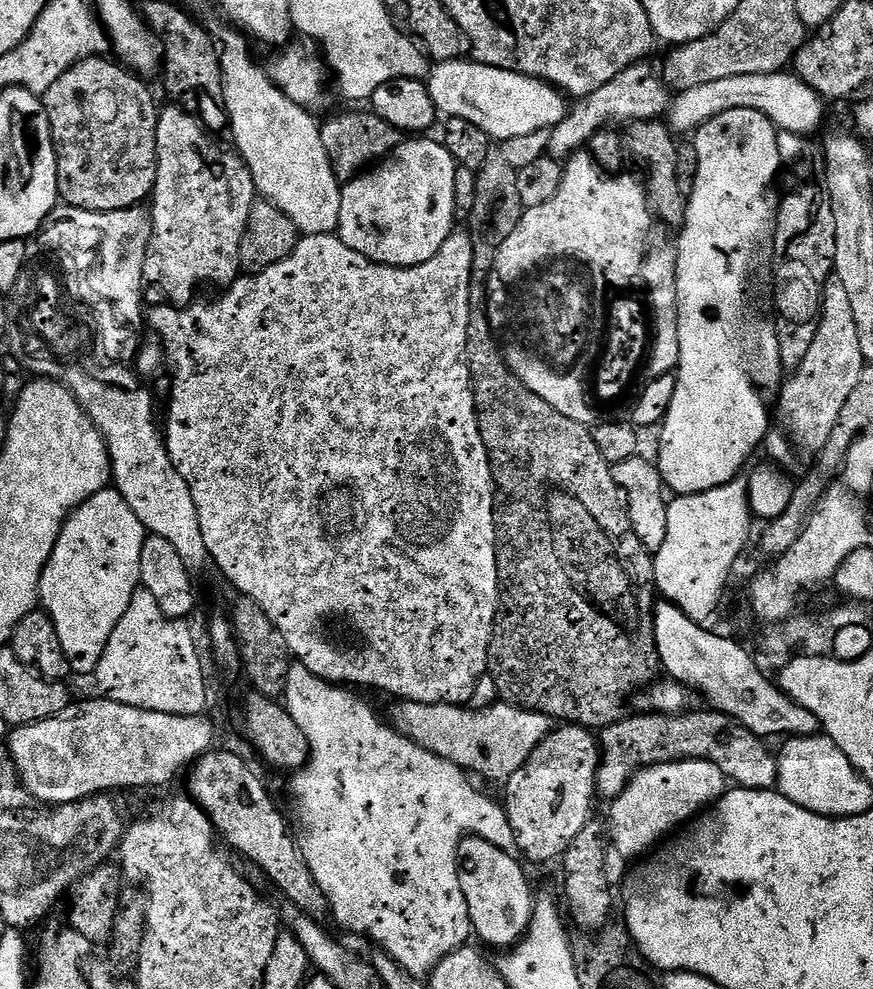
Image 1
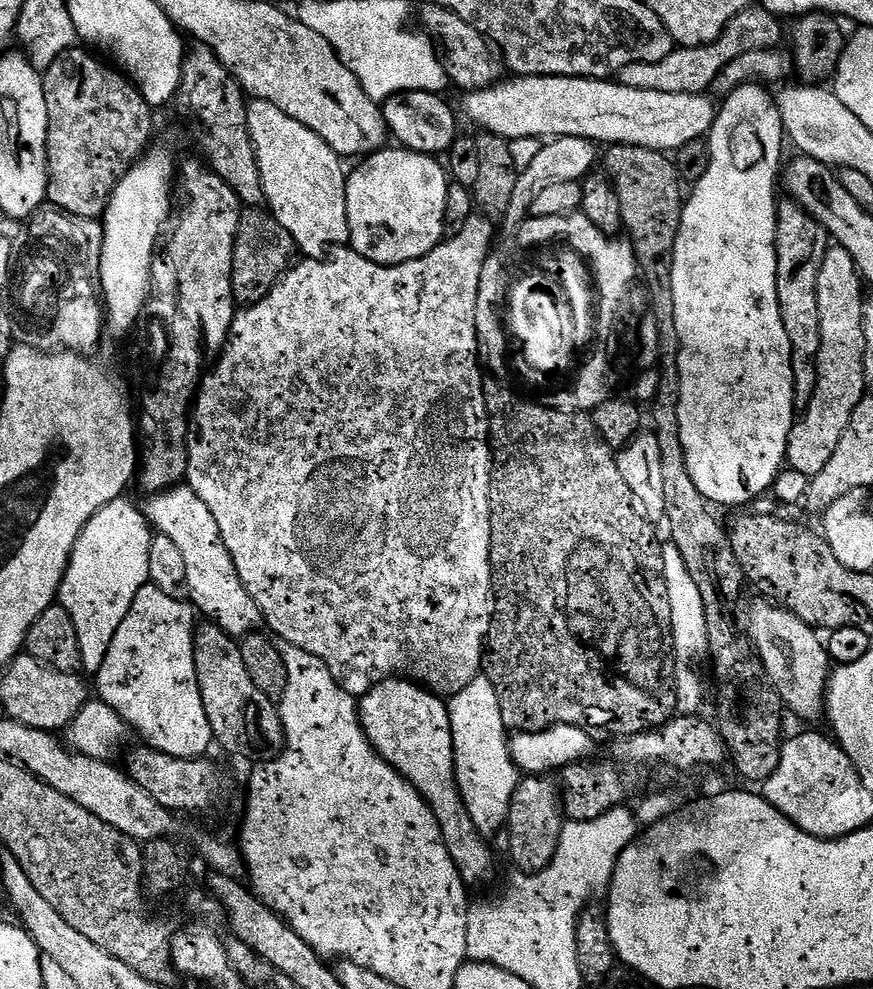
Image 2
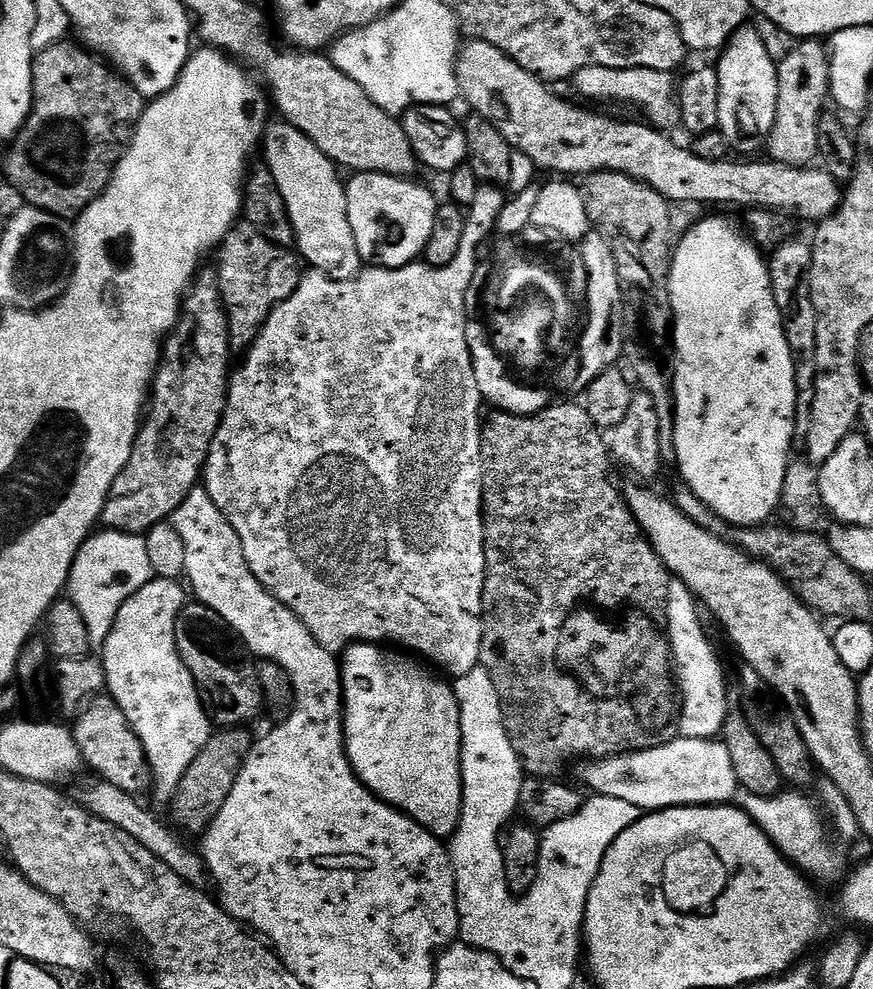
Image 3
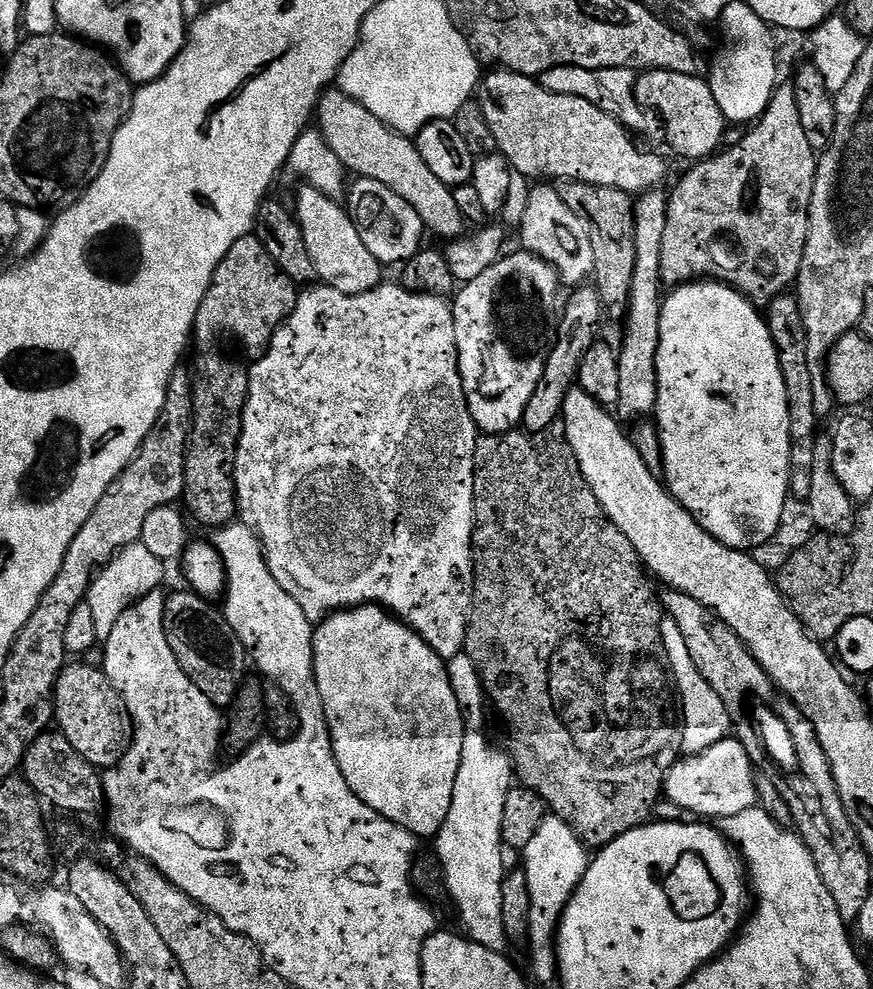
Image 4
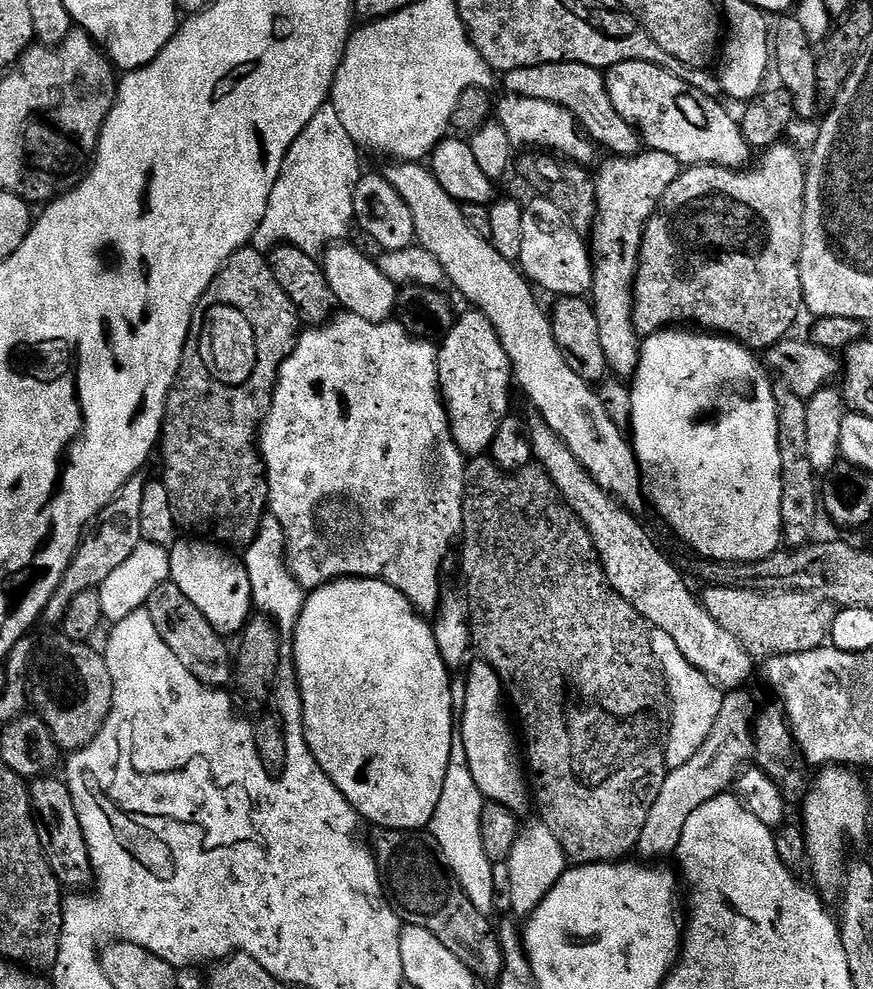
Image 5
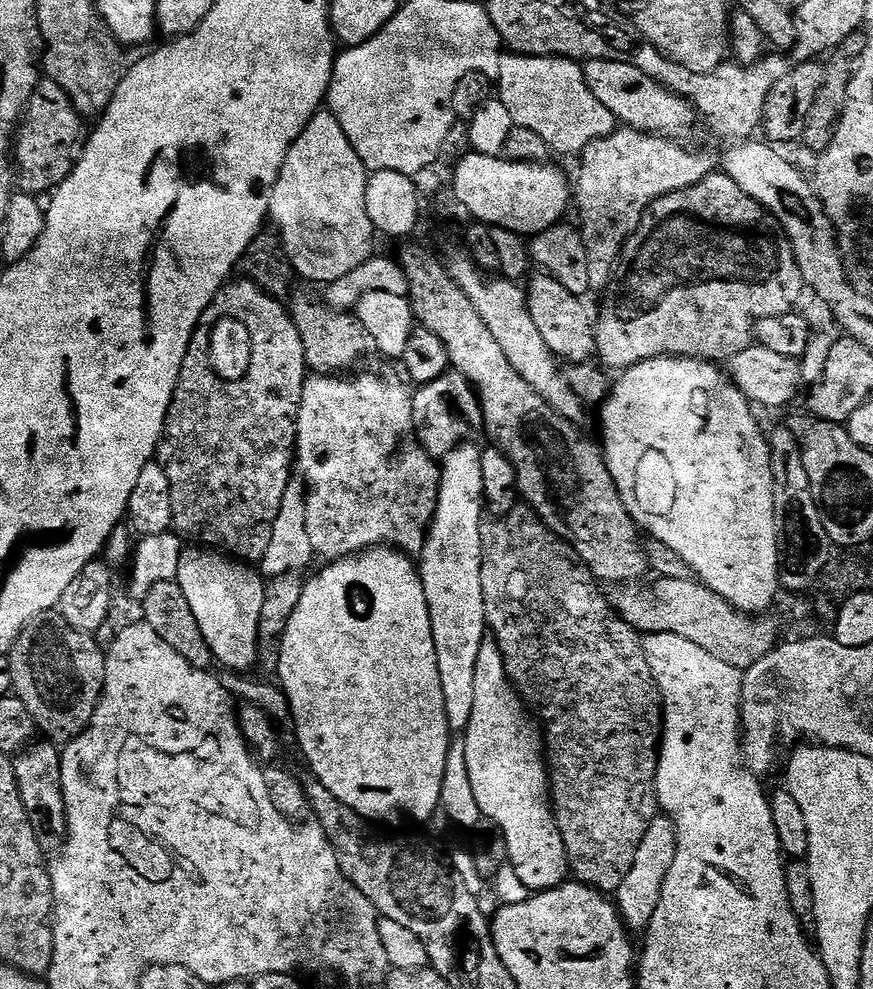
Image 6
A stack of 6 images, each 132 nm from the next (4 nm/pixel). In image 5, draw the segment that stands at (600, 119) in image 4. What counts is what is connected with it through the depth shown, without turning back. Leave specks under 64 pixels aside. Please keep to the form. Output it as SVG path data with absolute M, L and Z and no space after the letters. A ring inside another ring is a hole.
M504 94L501 97L495 105L494 116L504 127L506 134L510 134L510 142L517 149L543 150L545 153L555 154L557 157L581 166L592 166L597 163L597 145L581 128L580 123L576 121L576 116L570 114L570 110L538 99L522 98L511 94Z

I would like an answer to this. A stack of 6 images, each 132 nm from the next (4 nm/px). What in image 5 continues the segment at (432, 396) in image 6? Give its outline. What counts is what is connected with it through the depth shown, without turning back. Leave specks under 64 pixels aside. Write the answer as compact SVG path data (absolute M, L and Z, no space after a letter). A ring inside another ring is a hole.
M476 309L467 311L447 329L444 342L439 343L436 361L441 400L448 409L455 444L465 457L471 458L485 455L491 449L494 434L510 414L510 386L513 387L514 377L509 356L493 324Z

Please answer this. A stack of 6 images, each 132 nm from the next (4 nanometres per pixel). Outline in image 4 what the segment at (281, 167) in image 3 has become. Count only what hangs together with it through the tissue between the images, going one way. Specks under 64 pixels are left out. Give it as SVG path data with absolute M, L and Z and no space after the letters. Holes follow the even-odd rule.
M304 186L294 203L294 215L300 221L306 250L310 250L310 259L314 261L314 270L318 270L320 280L329 288L342 290L342 294L357 296L379 286L382 265L370 250L366 250L366 242L362 242L362 234L358 234L347 207L336 203L340 202L316 188Z

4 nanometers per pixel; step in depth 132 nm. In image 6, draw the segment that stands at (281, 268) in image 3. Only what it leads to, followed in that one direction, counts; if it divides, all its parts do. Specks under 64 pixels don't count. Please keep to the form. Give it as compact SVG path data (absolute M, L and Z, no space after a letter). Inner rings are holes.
M247 278L229 279L228 283L220 289L220 293L210 302L207 315L212 318L221 316L234 316L243 318L250 334L250 346L252 347L252 361L240 380L224 380L216 374L212 363L208 360L208 347L210 346L210 328L207 323L202 322L194 330L190 346L186 350L186 358L182 358L182 366L178 374L176 389L172 395L172 401L168 407L168 416L164 419L164 435L160 437L158 449L158 462L166 470L166 478L170 478L170 502L174 502L174 514L172 515L172 528L185 541L196 546L211 548L223 552L249 566L259 565L266 554L266 548L270 543L271 528L274 526L275 518L278 516L279 507L282 506L283 494L286 493L288 485L294 476L294 453L296 450L296 423L298 422L298 410L302 402L302 390L306 379L306 365L304 362L304 347L302 338L298 334L298 326L292 321L291 311L280 305L281 301L265 292L260 285Z

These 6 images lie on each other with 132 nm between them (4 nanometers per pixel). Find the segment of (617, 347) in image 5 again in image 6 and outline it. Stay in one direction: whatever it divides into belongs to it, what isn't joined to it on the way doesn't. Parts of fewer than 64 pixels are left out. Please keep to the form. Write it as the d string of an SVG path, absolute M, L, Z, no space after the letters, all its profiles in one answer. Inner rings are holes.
M617 127L612 135L598 138L586 145L579 153L580 173L574 176L574 204L580 207L580 224L578 231L586 246L586 266L590 266L589 289L607 289L615 271L620 251L628 241L632 231L638 227L648 207L658 198L669 196L683 188L702 182L702 178L712 175L714 165L704 152L687 152L683 143L665 140L659 134L640 132L637 128Z

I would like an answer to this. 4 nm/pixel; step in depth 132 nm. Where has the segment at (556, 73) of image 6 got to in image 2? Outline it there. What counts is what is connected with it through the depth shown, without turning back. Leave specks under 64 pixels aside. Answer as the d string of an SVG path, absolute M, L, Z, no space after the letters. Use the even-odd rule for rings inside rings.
M753 6L738 14L724 28L724 32L712 44L699 44L697 48L677 47L662 62L653 64L631 64L618 73L619 83L638 90L658 90L666 94L690 94L699 96L713 87L718 74L734 58L750 50L771 48L779 45L781 21L765 8Z

